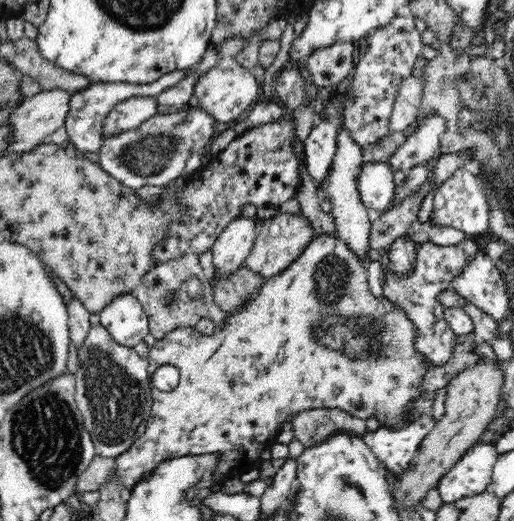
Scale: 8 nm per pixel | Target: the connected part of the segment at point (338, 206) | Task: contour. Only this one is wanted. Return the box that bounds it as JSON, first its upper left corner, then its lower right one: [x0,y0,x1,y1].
[318,122,373,265]

